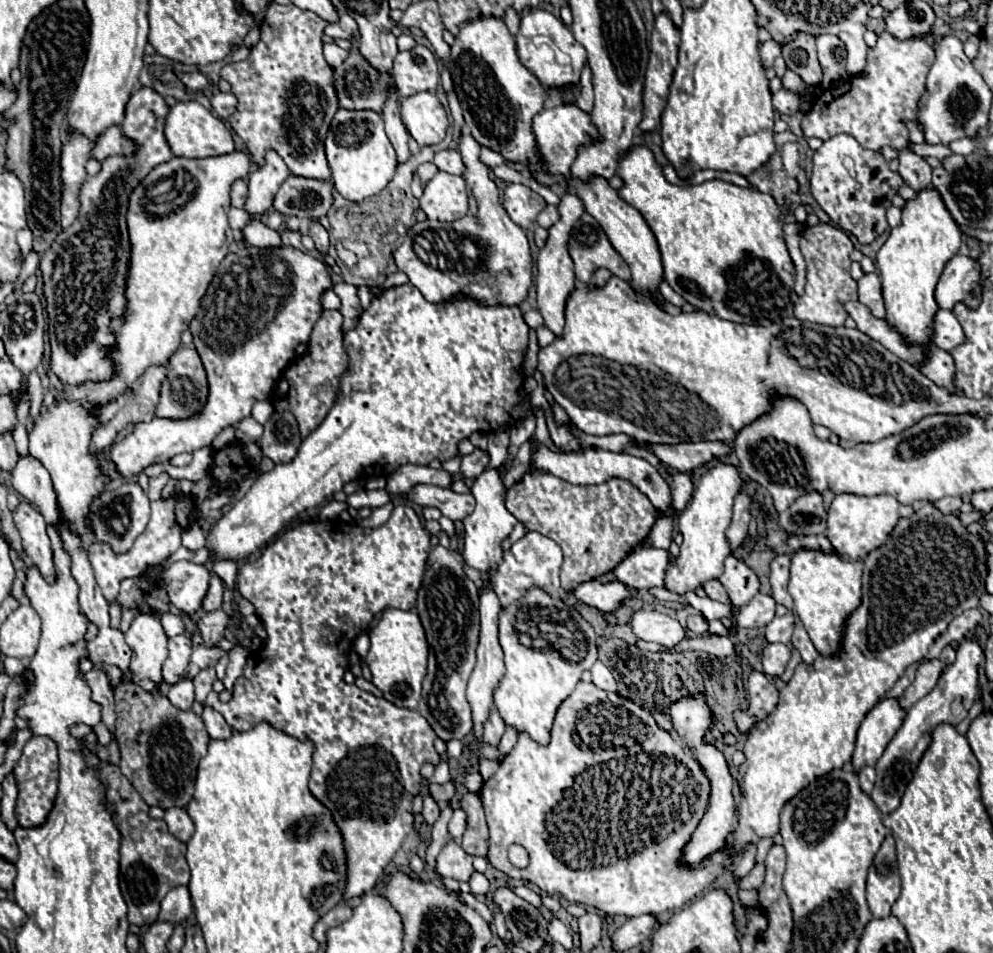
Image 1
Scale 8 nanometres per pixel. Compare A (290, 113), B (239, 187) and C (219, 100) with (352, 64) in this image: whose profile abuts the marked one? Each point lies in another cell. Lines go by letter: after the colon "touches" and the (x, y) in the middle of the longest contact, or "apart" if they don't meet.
A: touches (335, 89)
B: apart
C: apart

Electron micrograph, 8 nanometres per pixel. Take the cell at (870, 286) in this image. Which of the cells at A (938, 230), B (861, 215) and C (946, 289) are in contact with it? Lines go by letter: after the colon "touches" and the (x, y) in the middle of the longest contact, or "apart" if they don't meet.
A: touches (881, 294)
B: apart
C: apart

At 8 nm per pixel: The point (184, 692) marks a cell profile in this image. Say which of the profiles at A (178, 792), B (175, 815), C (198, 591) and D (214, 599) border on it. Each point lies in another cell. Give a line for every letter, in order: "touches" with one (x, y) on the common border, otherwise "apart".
A: touches (174, 704)
B: apart
C: apart
D: apart

